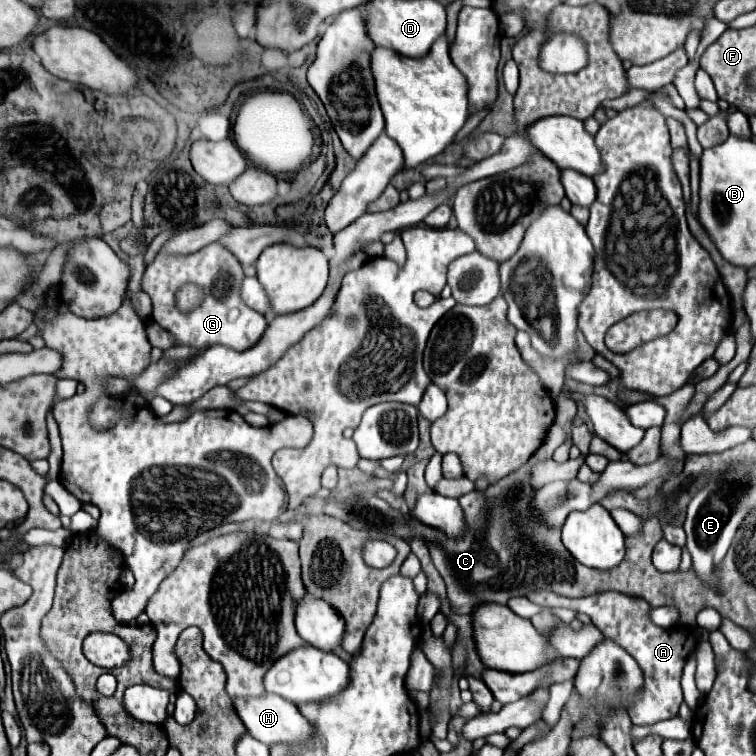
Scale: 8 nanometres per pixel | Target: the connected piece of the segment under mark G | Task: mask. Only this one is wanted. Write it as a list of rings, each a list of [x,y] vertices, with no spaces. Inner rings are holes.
[[[210,243],[192,255],[168,255],[158,253],[154,261],[146,267],[142,289],[150,295],[154,313],[152,319],[166,331],[170,331],[180,345],[204,347],[204,345],[226,345],[236,351],[250,349],[258,343],[268,323],[266,317],[250,309],[240,297],[240,283],[244,281],[244,271],[240,261],[222,245]],[[184,285],[196,285],[202,289],[204,297],[192,311],[180,311],[176,307],[176,293]]]

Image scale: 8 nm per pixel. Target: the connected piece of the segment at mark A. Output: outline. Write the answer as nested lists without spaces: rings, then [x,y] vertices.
[[[536,591],[536,595],[526,595],[532,603],[542,607],[568,607],[578,613],[590,615],[594,625],[600,633],[620,647],[624,647],[644,671],[644,689],[634,697],[628,715],[634,725],[652,725],[664,719],[672,719],[678,715],[678,707],[682,703],[682,689],[680,689],[680,675],[682,667],[696,647],[696,637],[692,629],[684,627],[658,627],[650,621],[648,611],[650,605],[644,599],[630,599],[624,593],[606,591],[600,595],[568,599],[562,595],[552,595],[552,591]]]

